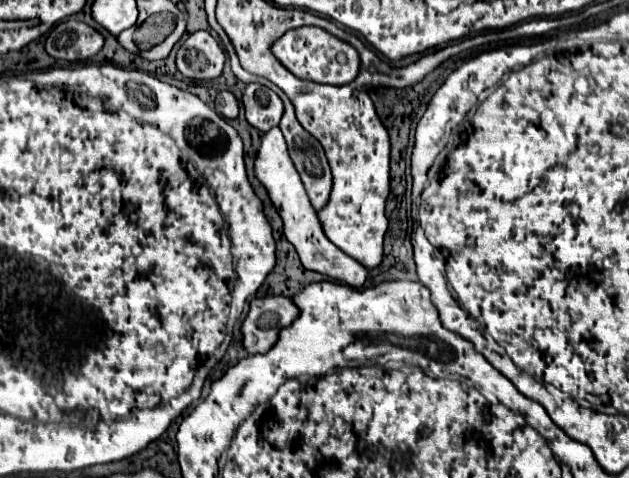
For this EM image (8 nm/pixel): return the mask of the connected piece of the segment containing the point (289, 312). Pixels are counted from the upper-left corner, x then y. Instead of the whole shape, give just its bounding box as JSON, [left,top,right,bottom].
[242,297,298,355]

